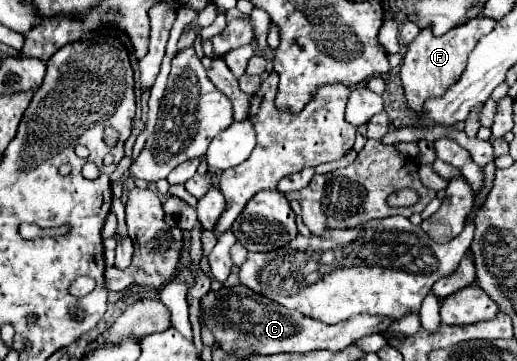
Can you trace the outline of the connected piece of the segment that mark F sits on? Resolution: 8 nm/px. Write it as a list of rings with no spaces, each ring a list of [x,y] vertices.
[[[474,17],[450,31],[446,31],[444,35],[436,37],[432,33],[430,27],[424,27],[418,37],[408,45],[408,51],[404,55],[402,61],[402,69],[400,69],[400,77],[402,77],[402,85],[404,85],[404,95],[408,99],[408,105],[414,113],[422,111],[422,105],[426,99],[430,97],[440,97],[452,83],[456,83],[462,75],[462,71],[466,69],[466,59],[470,55],[470,51],[476,47],[476,41],[490,33],[494,29],[496,21],[486,19],[486,17]]]

